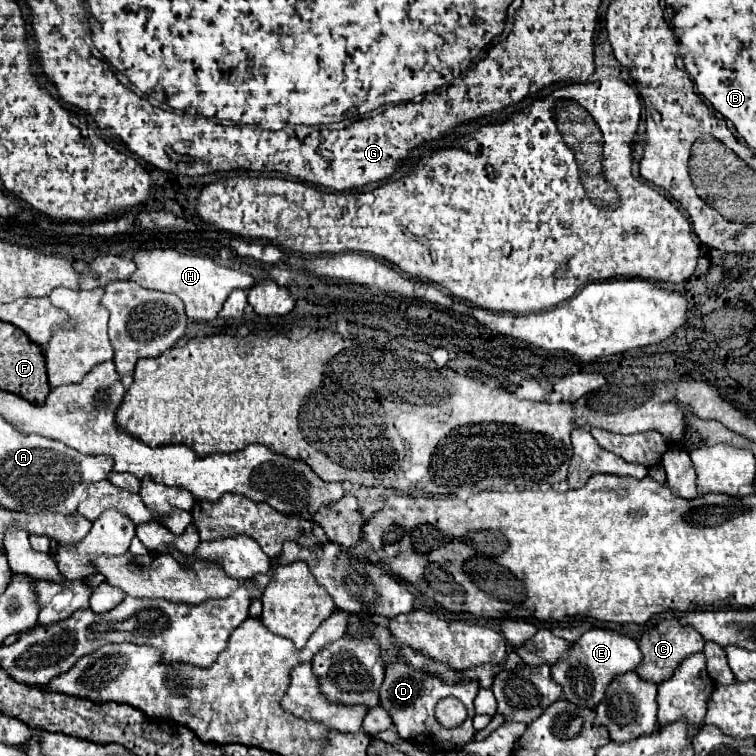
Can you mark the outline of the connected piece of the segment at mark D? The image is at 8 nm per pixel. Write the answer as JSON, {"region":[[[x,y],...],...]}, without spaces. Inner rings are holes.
{"region":[[[395,662],[395,664],[385,668],[385,680],[383,680],[383,686],[381,686],[381,706],[389,712],[389,716],[393,720],[393,726],[395,726],[395,730],[399,732],[399,736],[403,740],[411,740],[411,742],[419,744],[431,744],[441,752],[449,752],[449,750],[457,750],[463,744],[473,740],[475,728],[473,728],[471,720],[475,716],[473,698],[477,696],[477,692],[479,692],[479,686],[475,682],[447,686],[435,676],[429,676],[429,674],[425,674],[421,670],[411,668],[411,666],[407,668],[407,664]],[[445,696],[455,696],[467,708],[467,718],[457,728],[445,728],[435,718],[435,706]]]}

